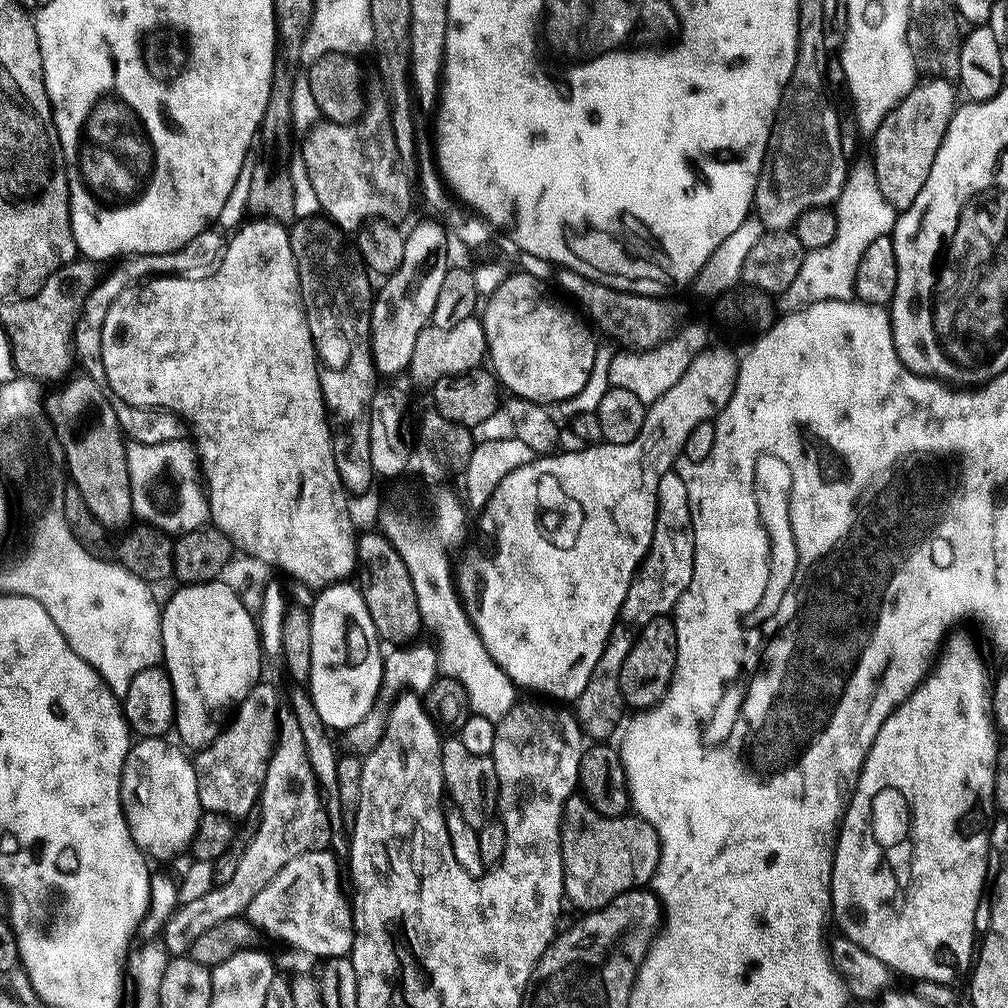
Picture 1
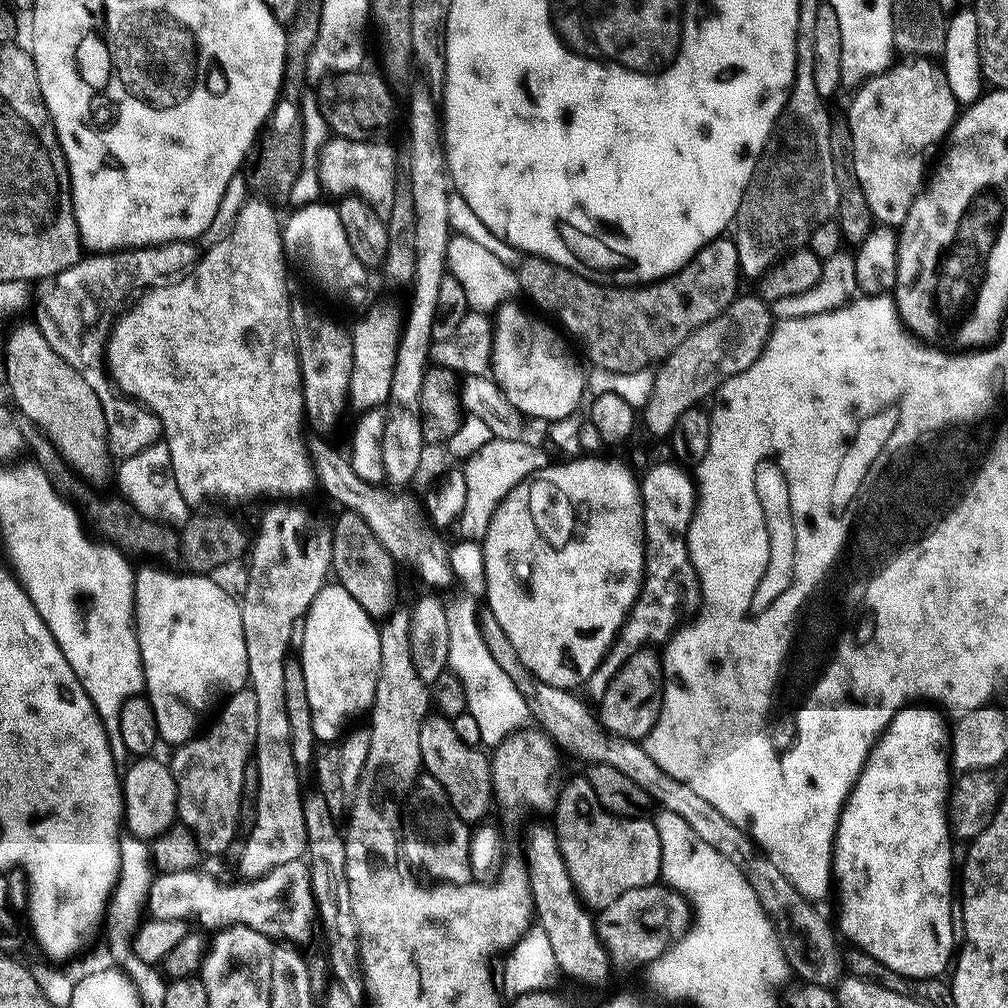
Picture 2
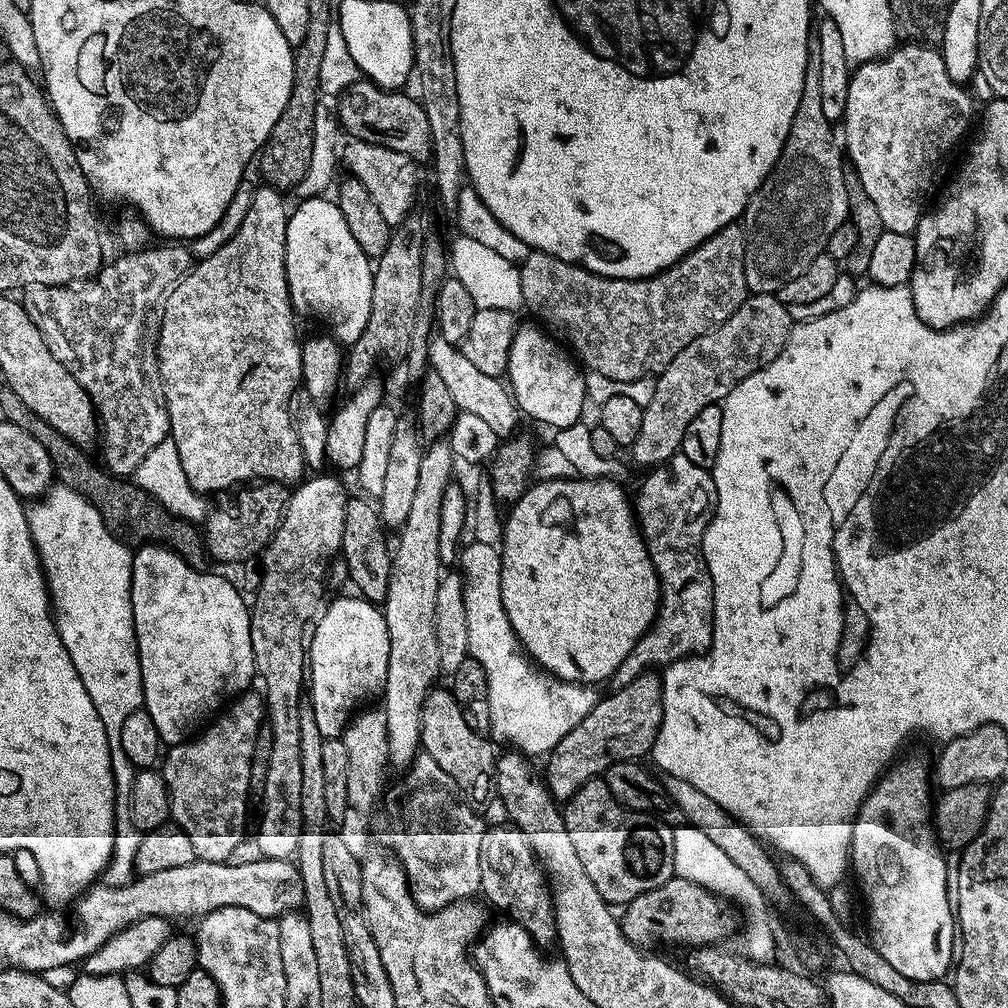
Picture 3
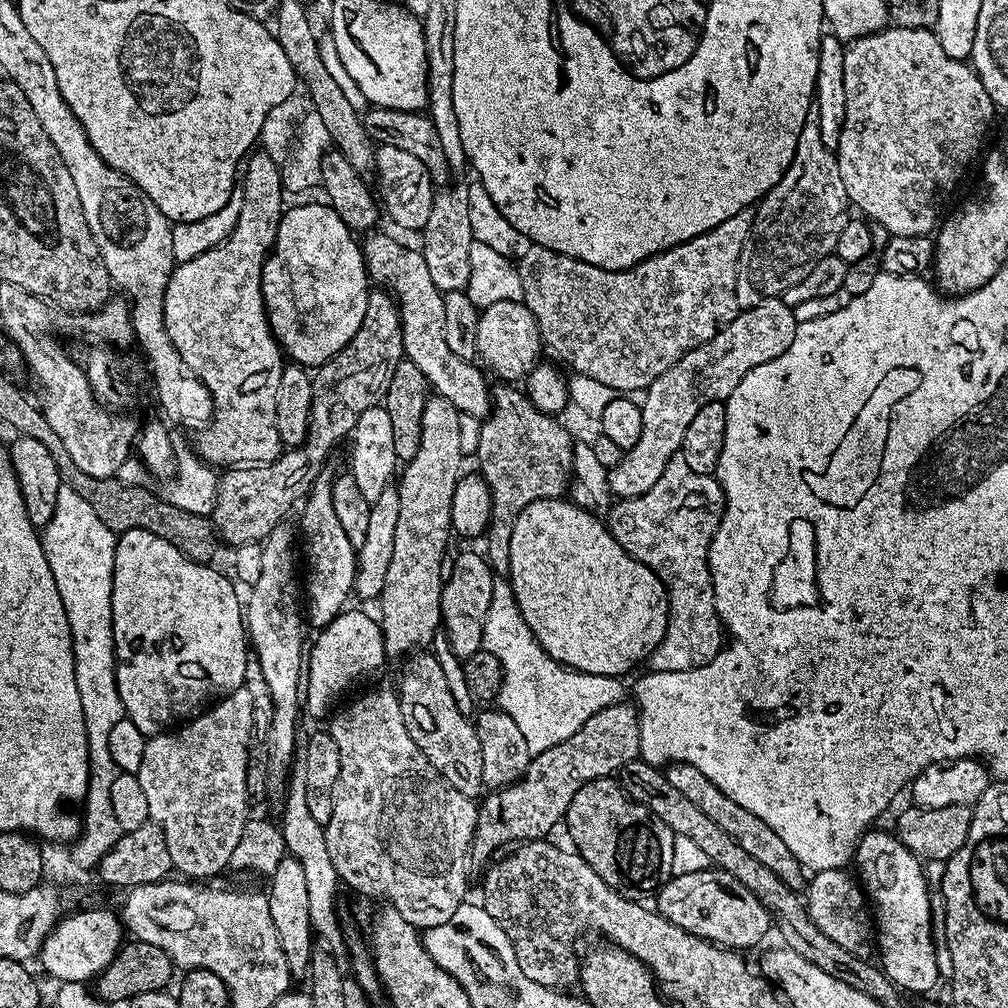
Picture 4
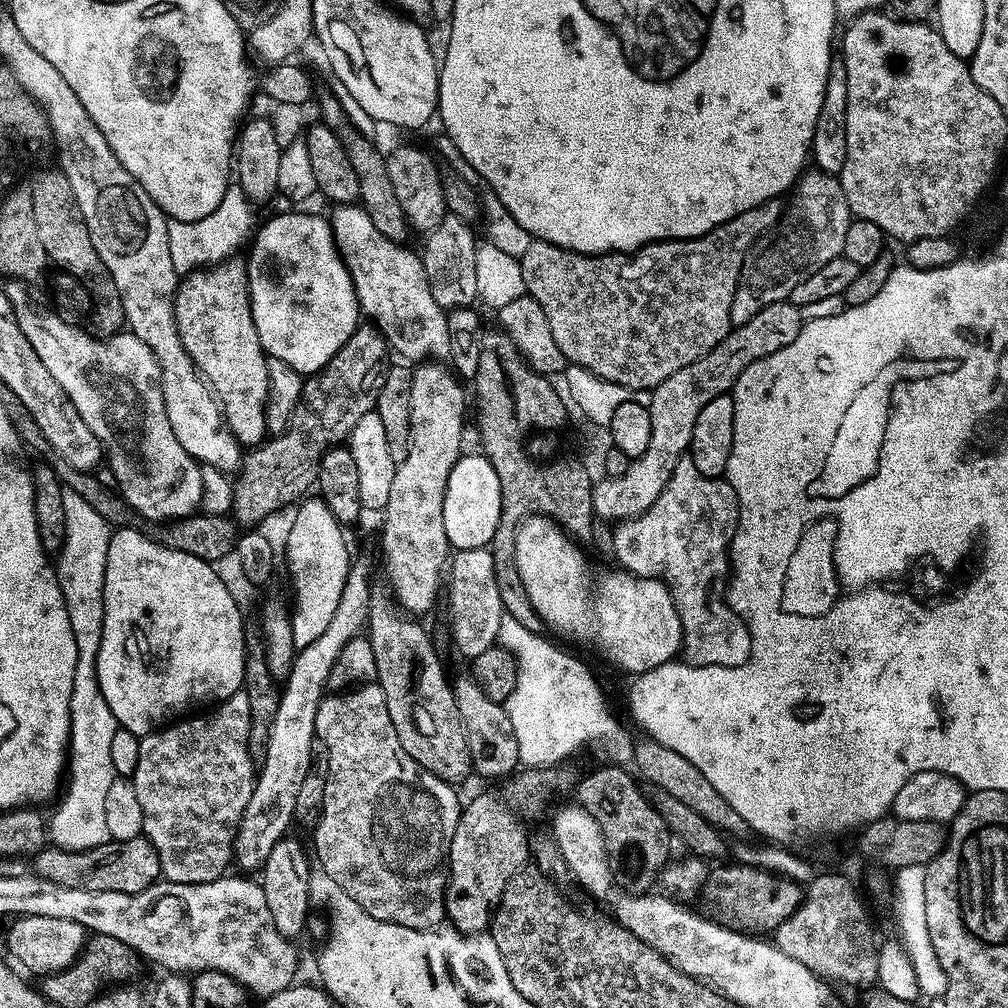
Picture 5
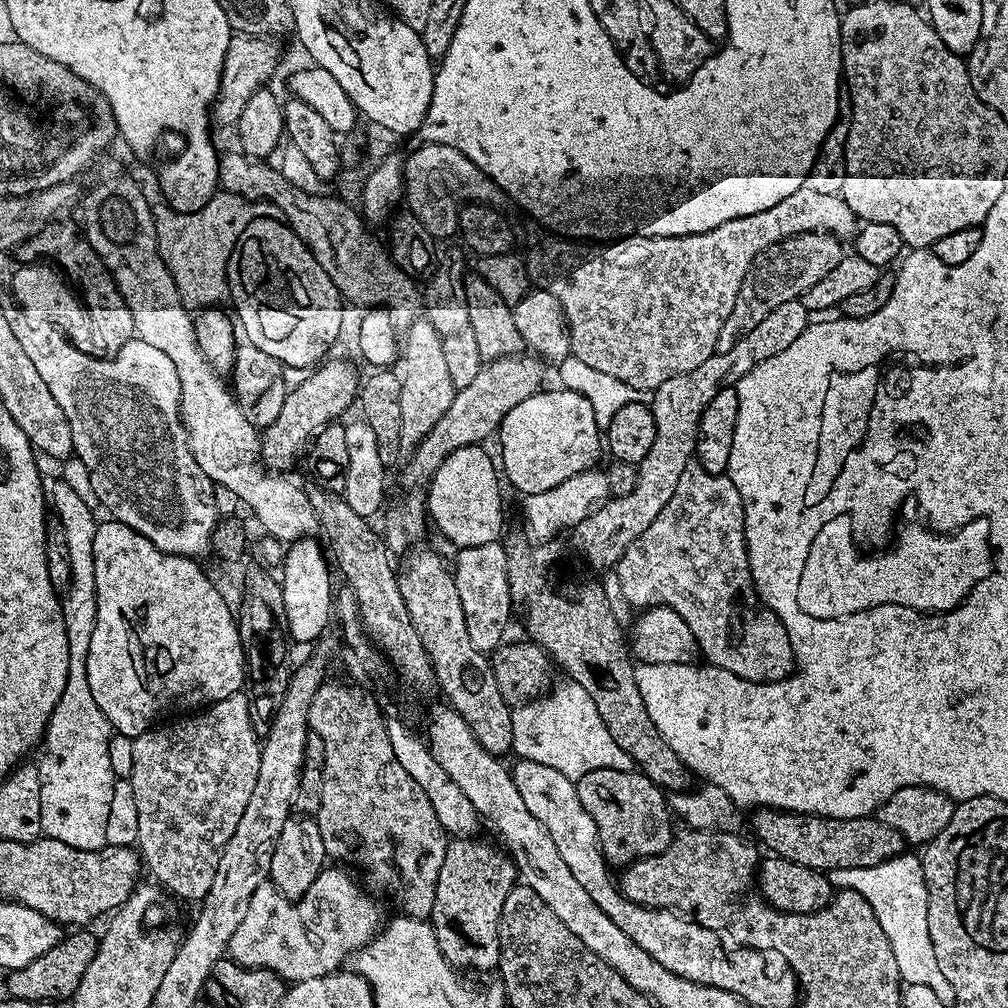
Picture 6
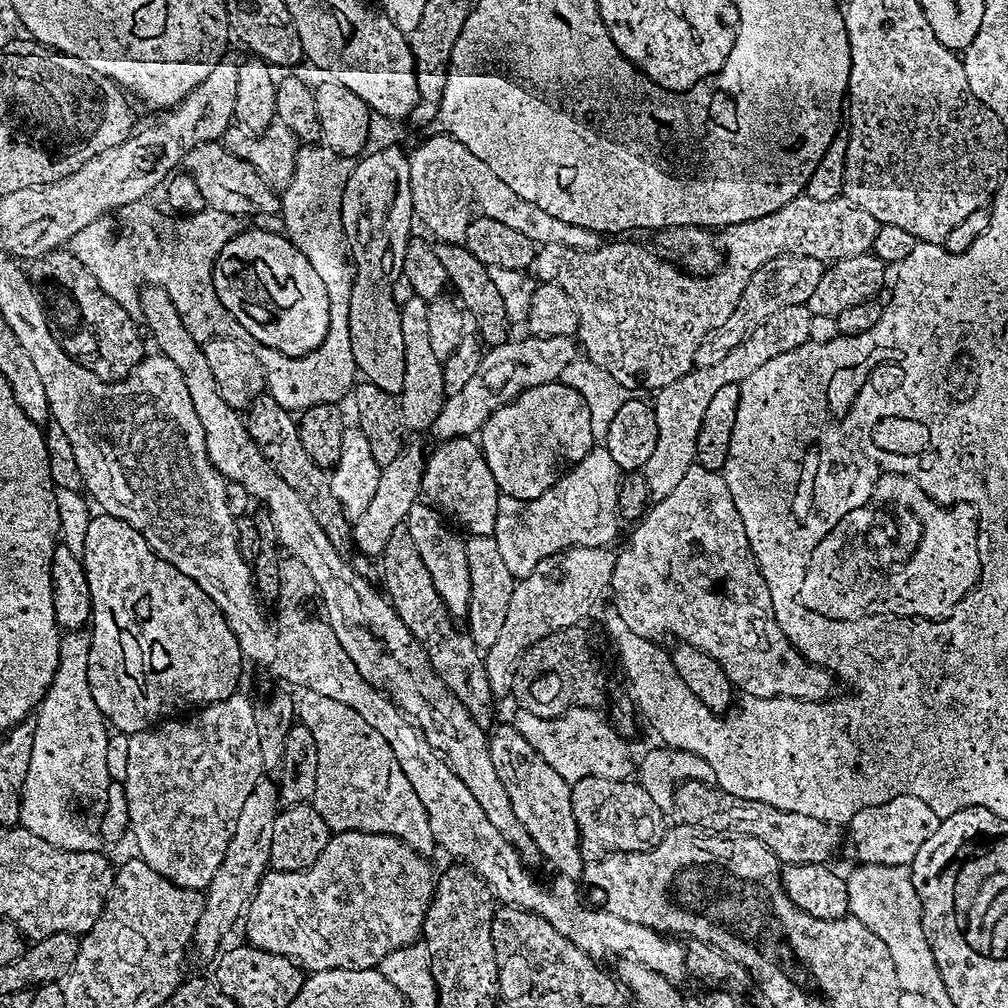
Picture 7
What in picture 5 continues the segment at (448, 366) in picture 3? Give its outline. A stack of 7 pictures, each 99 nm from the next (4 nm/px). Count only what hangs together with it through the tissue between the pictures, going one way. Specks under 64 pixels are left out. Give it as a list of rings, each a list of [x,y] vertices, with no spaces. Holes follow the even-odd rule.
[[[337,203],[332,209],[332,237],[354,282],[361,313],[379,327],[395,355],[397,352],[411,362],[424,362],[429,358],[436,362],[447,361],[452,355],[448,312],[438,306],[434,294],[430,294],[421,253],[411,252],[404,244],[390,242],[390,238],[370,222],[370,214],[366,214],[359,203]]]

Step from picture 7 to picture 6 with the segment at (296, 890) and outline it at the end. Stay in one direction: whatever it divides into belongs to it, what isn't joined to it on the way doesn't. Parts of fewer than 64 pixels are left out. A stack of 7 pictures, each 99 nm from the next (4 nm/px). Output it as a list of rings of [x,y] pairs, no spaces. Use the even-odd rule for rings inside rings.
[[[328,866],[318,873],[310,890],[297,901],[285,898],[270,882],[258,886],[245,918],[233,934],[231,959],[247,968],[265,968],[286,982],[295,982],[335,973],[343,960],[345,963],[375,939],[382,928],[377,897],[340,866],[332,867],[336,868]]]

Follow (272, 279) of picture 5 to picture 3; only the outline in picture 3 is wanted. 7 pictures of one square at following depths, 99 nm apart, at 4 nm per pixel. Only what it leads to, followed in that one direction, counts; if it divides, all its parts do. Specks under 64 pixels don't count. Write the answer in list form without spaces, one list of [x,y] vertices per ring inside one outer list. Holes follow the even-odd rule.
[[[309,196],[299,203],[296,209],[291,209],[286,226],[284,278],[288,283],[288,301],[299,315],[301,312],[304,316],[313,316],[314,319],[329,324],[333,340],[341,345],[351,346],[358,342],[362,330],[366,330],[366,318],[370,318],[373,261],[354,242],[354,236],[346,226],[346,220],[335,199]]]

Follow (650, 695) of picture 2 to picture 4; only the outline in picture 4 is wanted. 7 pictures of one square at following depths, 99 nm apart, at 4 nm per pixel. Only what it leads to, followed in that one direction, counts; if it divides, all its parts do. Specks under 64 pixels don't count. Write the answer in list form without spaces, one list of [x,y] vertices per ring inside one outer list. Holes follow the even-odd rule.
[[[621,702],[598,711],[586,719],[585,724],[570,738],[533,755],[526,774],[515,786],[489,791],[479,801],[471,859],[487,865],[497,853],[509,846],[545,839],[548,831],[563,821],[574,794],[578,794],[588,780],[611,777],[619,773],[623,764],[637,759],[639,755],[640,717],[637,709],[631,703]]]

